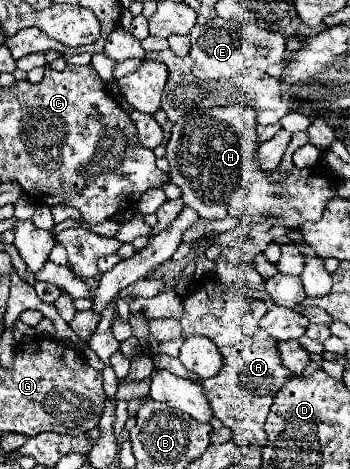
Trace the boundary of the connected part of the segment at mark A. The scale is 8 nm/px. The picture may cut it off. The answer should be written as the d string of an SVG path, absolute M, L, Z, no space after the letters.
M213 278L198 284L198 288L184 298L184 318L180 318L184 338L206 336L224 356L220 374L210 380L202 380L202 386L214 416L232 430L232 440L240 448L254 444L264 448L268 444L264 432L268 410L276 392L286 384L286 380L292 378L292 372L280 362L276 340L258 326L258 320L266 314L266 310L264 302L244 302L240 294L234 294L234 290Z

